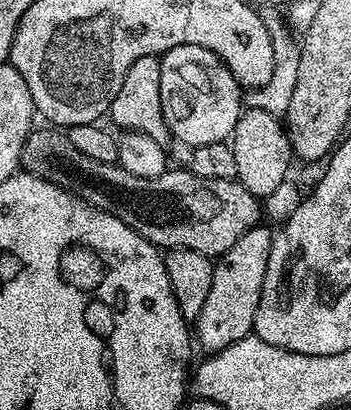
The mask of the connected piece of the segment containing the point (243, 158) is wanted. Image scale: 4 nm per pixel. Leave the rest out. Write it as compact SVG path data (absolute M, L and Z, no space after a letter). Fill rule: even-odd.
M250 107L245 109L238 117L230 145L235 155L236 178L254 196L264 198L272 194L288 178L290 160L294 158L290 140L281 121L277 121L268 111Z

